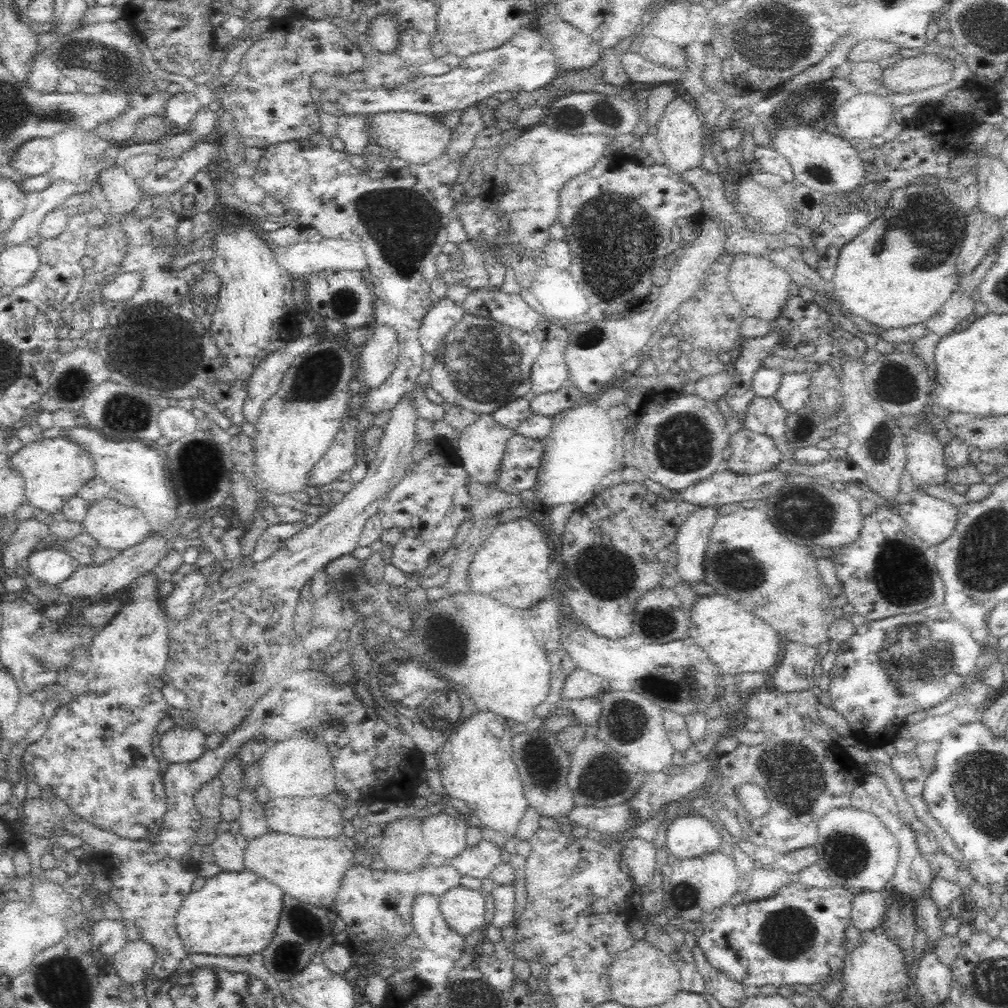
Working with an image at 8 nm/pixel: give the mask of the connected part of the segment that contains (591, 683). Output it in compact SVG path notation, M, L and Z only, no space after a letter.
M574 669L565 681L561 699L581 700L599 696L609 683L597 674L584 669Z

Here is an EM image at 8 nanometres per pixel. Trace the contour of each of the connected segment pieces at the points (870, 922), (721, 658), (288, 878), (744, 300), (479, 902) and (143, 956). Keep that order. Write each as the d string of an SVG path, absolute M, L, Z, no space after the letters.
M878 891L857 892L851 902L852 935L880 926L885 912L884 894Z
M720 594L700 598L692 610L689 625L690 636L718 666L723 683L744 672L760 672L770 676L779 662L778 654L782 654L783 640L768 623Z
M270 832L247 841L244 862L248 870L280 886L284 894L294 896L302 903L308 902L326 908L334 905L346 870L357 864L357 839L346 838L348 842L342 840L344 838L306 838Z
M738 254L732 260L728 274L729 288L734 299L742 305L745 316L767 321L778 318L788 296L798 290L798 284L784 272L784 266L752 254Z
M455 886L439 900L448 926L477 947L488 930L490 901L481 891Z
M132 935L126 946L115 954L112 963L116 975L122 981L138 988L151 973L155 958L155 948L145 940Z

